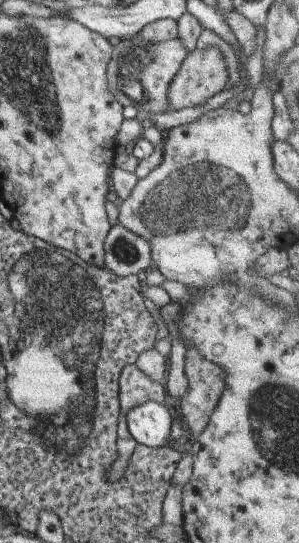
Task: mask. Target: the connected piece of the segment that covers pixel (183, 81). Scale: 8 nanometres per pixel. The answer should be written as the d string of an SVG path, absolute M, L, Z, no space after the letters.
M218 47L194 48L180 63L178 72L170 83L169 91L167 92L170 111L172 112L182 107L203 105L208 98L214 96L216 92L223 90L226 80L228 80L228 72L226 71L226 64L222 59L222 54L218 50Z

